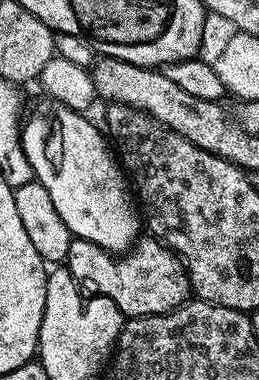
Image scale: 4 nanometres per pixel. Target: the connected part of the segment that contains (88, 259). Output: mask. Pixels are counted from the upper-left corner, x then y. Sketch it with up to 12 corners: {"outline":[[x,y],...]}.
{"outline":[[152,235],[122,257],[74,237],[63,265],[126,318],[191,297],[185,264]]}

